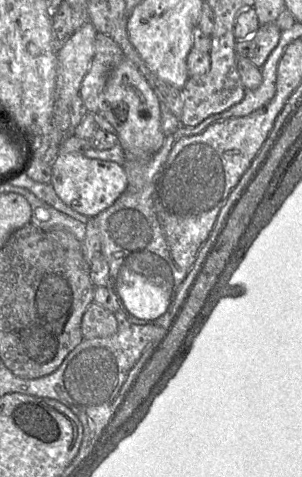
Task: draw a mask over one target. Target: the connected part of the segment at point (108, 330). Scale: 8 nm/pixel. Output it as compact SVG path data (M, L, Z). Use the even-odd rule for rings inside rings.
M96 302L91 303L83 314L81 332L83 339L106 338L118 328L114 314Z

